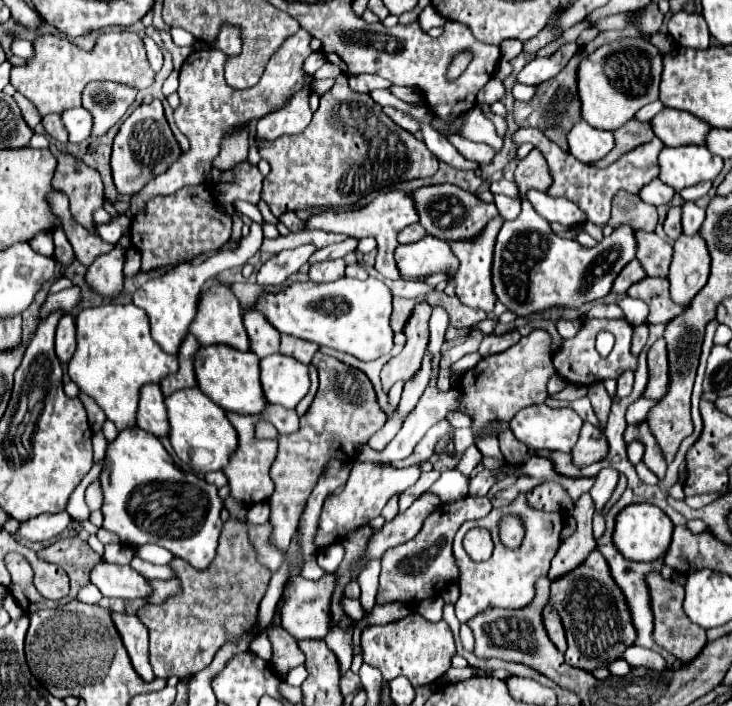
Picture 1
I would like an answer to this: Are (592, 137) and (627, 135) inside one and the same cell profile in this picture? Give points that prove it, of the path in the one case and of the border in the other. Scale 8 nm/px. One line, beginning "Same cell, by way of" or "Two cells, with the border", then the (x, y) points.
Two cells, with the border (593, 163), (601, 161), (602, 158), (605, 158), (614, 149), (614, 131)

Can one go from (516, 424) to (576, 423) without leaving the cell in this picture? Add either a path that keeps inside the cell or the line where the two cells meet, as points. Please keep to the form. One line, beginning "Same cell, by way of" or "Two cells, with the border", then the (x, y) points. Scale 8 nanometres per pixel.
Same cell, by way of (522, 431)

